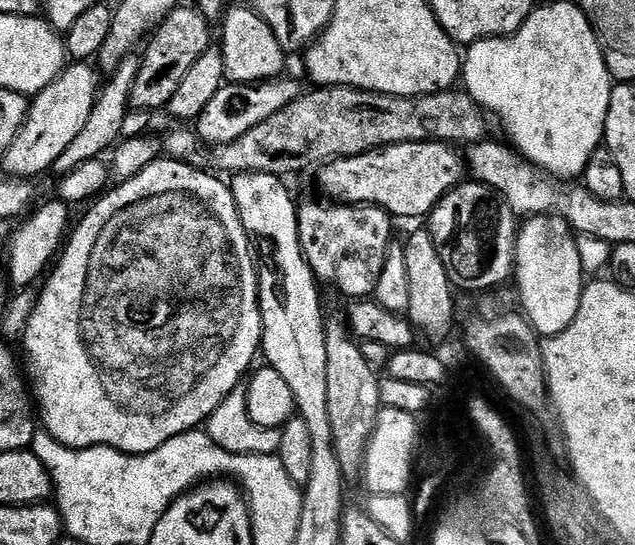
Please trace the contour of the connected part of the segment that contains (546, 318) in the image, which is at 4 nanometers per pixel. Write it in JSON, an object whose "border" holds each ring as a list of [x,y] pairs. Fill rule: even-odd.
{"border":[[[531,215],[522,222],[515,241],[513,285],[519,288],[522,312],[540,338],[556,337],[568,329],[581,307],[585,274],[575,239],[571,226],[561,218]]]}

